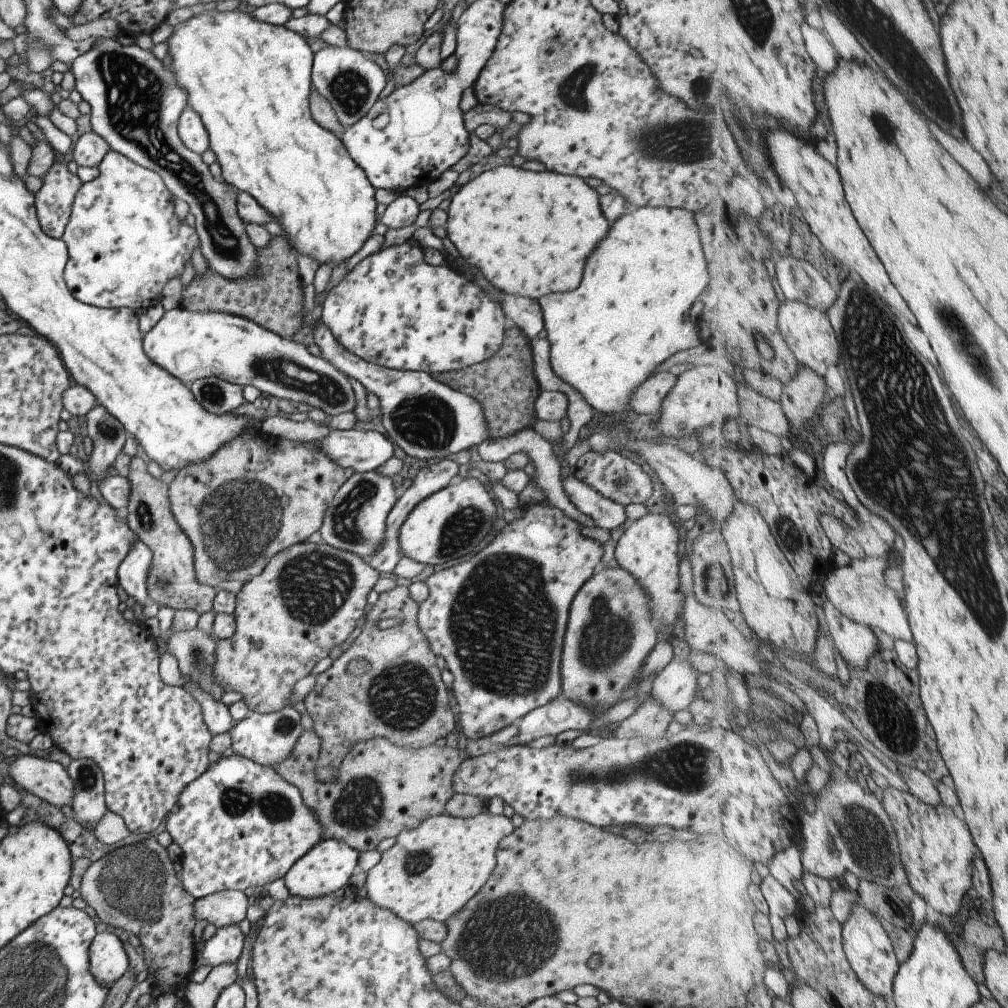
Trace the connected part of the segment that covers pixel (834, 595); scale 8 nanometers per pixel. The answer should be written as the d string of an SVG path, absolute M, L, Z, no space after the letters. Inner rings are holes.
M865 556L855 559L849 567L834 569L825 578L819 592L844 615L854 622L869 626L871 629L882 629L893 640L913 640L907 614L904 610L903 599L900 598L887 584L884 572L887 570L887 558L872 558Z

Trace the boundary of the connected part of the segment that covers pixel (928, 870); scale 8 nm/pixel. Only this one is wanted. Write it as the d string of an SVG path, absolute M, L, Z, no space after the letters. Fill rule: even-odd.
M890 786L882 791L882 804L899 838L909 886L937 913L948 917L957 914L965 894L973 894L971 874L975 868L973 862L977 860L977 844L965 824L965 812L944 803L927 805L910 791L900 792Z

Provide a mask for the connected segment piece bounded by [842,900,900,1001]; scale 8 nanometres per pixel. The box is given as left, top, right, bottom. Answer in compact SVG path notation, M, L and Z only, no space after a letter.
M861 900L853 905L850 916L842 924L842 936L849 963L867 989L875 995L883 996L885 999L889 998L890 1001L893 1000L894 980L900 970L900 964L897 962L897 956L895 956L895 950L893 950L887 930L883 928L878 916L866 908Z

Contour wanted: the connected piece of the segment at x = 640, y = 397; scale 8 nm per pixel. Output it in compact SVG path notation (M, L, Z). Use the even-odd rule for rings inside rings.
M665 370L649 376L641 385L637 385L635 394L631 396L628 404L635 408L637 413L657 415L661 411L664 399L674 388L675 380L677 378Z

